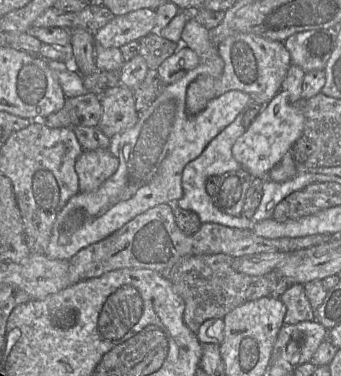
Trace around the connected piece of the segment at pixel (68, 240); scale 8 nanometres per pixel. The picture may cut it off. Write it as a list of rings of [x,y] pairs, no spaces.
[[[194,19],[186,22],[181,38],[184,46],[198,55],[198,66],[187,72],[180,80],[165,85],[152,103],[139,113],[136,124],[119,135],[117,171],[96,191],[79,192],[69,199],[58,213],[53,225],[45,252],[47,257],[68,261],[81,249],[103,240],[149,209],[159,204],[174,205],[183,196],[182,173],[184,167],[199,157],[211,140],[230,125],[251,100],[248,94],[239,90],[231,90],[210,100],[206,108],[199,114],[189,116],[186,112],[186,92],[189,84],[201,76],[220,77],[224,70],[224,61],[219,56],[217,47],[210,40],[209,30]]]

